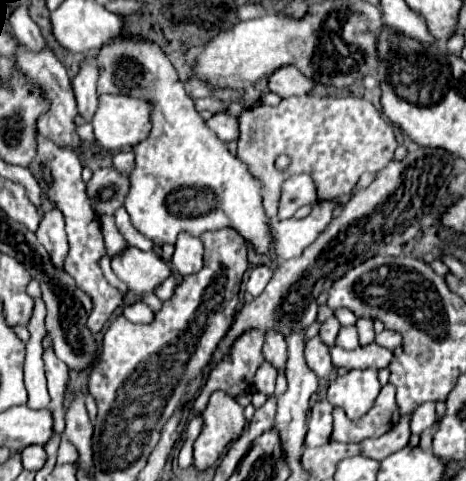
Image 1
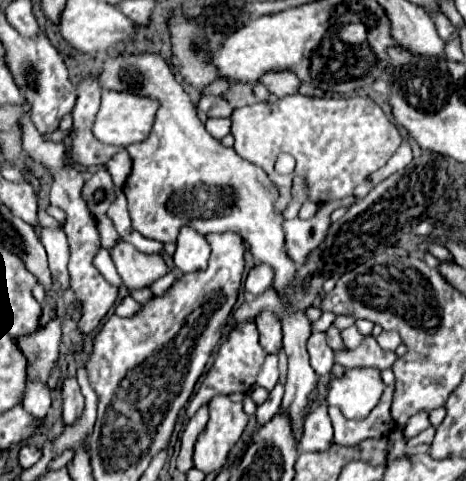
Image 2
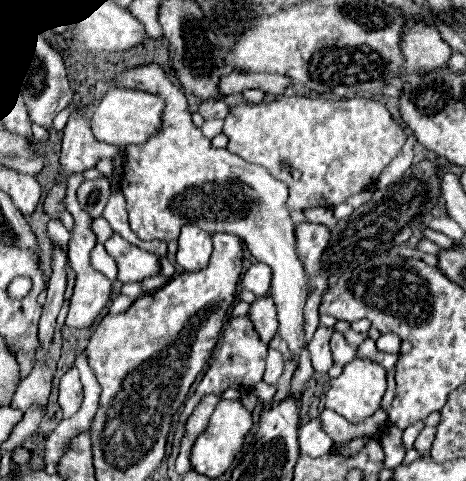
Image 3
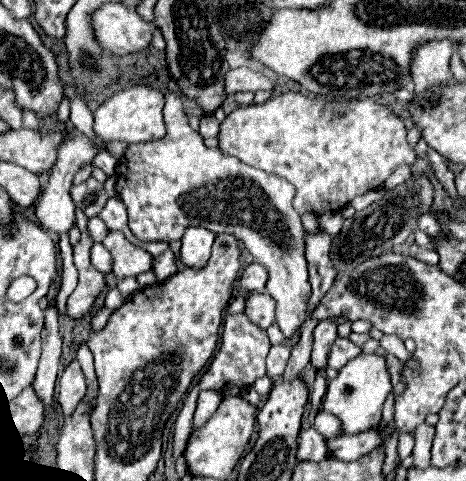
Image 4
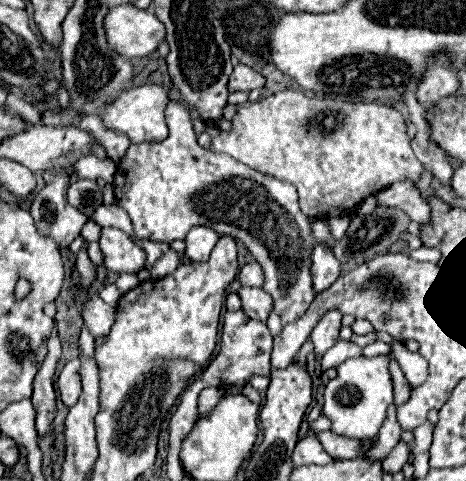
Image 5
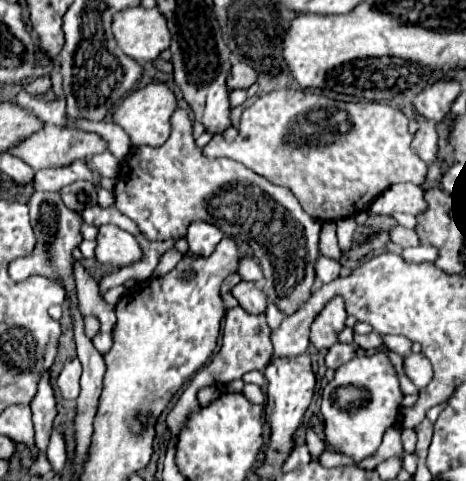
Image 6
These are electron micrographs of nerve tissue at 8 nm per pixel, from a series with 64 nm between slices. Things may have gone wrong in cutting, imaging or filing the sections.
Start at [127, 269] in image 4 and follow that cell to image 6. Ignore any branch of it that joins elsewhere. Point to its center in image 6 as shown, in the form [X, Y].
[116, 249]

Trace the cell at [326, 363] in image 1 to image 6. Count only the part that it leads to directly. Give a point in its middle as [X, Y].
[325, 331]

